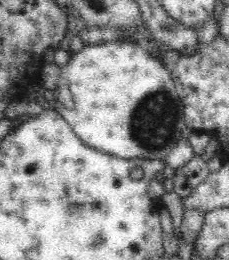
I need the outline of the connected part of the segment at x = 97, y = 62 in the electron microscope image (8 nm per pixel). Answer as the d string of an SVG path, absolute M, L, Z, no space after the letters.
M119 39L117 41L111 41L111 43L101 42L99 44L84 45L80 51L70 53L70 58L67 64L60 67L60 75L56 83L56 88L62 85L67 85L71 91L73 97L73 109L63 106L58 98L53 102L53 107L67 120L67 123L75 132L75 135L77 135L85 145L92 147L93 149L104 151L105 153L123 159L147 158L163 160L165 155L169 155L169 153L175 149L177 141L183 137L181 131L183 131L183 128L186 126L186 122L184 121L184 105L180 95L177 93L177 88L175 87L172 75L170 74L170 68L166 66L162 60L153 57L139 44Z

